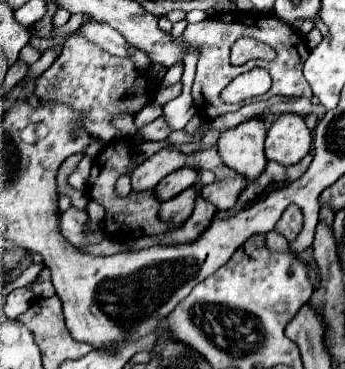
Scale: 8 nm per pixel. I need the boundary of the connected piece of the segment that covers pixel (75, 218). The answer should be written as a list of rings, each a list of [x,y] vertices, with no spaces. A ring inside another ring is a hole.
[[[71,206],[69,210],[59,214],[59,230],[61,234],[73,244],[73,246],[87,246],[87,244],[97,244],[105,238],[103,230],[97,230],[93,234],[83,234],[85,232],[85,224],[87,224],[87,212],[79,210],[75,206]]]

